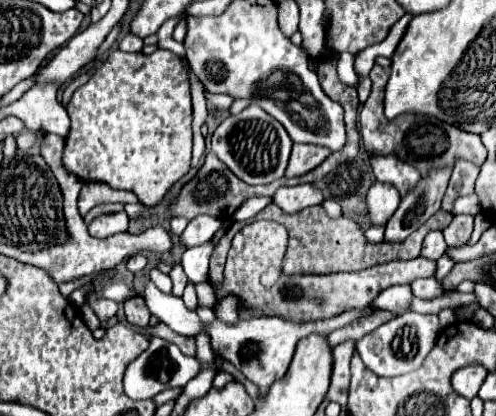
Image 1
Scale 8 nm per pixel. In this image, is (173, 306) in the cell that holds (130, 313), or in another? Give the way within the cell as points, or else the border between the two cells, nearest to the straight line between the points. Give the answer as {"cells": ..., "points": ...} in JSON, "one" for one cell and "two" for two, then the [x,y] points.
{"cells":"two","points":[[141,295],[142,298],[145,300],[145,303],[147,304],[147,307],[149,308],[149,311],[151,312],[153,319]]}

